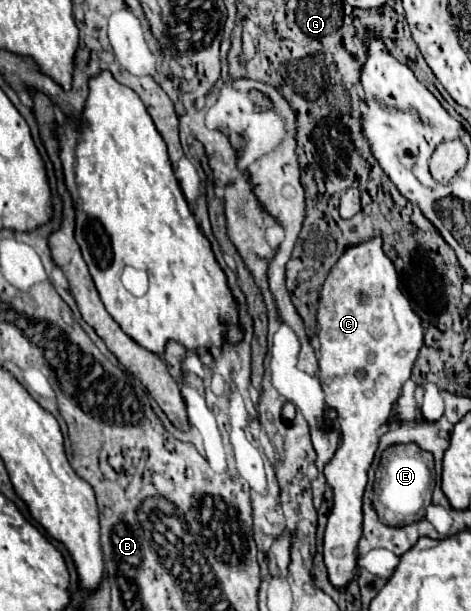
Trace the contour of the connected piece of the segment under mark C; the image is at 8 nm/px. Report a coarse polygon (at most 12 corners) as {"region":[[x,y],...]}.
{"region":[[382,237],[320,293],[320,385],[340,447],[324,467],[332,587],[356,579],[362,495],[424,345]]}

